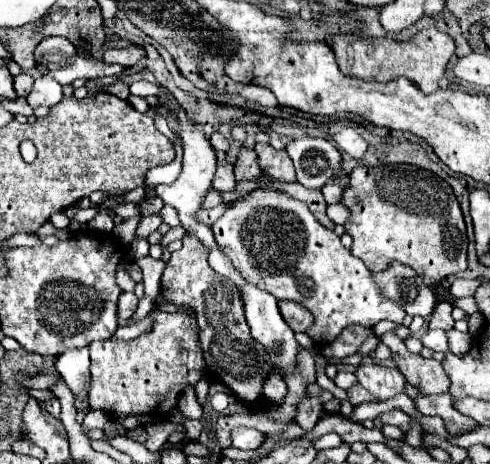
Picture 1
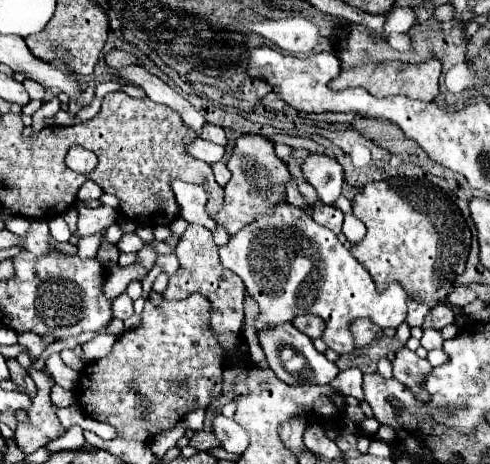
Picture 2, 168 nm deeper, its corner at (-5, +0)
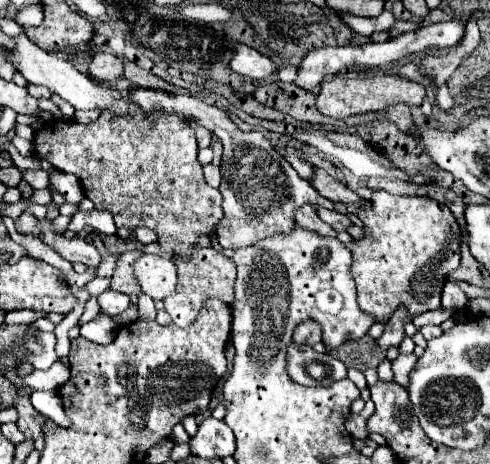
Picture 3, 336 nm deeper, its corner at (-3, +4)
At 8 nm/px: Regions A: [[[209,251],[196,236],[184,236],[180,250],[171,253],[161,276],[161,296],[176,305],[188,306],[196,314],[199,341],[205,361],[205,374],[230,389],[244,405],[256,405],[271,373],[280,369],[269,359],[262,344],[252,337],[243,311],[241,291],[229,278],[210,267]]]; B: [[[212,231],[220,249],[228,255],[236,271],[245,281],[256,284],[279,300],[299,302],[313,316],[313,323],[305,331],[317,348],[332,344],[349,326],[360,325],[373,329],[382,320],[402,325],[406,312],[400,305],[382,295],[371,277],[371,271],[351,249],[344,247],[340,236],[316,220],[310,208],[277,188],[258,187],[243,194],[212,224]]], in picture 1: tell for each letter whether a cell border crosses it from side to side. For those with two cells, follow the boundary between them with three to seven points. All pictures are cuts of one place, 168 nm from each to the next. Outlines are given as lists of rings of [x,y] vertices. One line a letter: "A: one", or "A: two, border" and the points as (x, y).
A: one
B: one

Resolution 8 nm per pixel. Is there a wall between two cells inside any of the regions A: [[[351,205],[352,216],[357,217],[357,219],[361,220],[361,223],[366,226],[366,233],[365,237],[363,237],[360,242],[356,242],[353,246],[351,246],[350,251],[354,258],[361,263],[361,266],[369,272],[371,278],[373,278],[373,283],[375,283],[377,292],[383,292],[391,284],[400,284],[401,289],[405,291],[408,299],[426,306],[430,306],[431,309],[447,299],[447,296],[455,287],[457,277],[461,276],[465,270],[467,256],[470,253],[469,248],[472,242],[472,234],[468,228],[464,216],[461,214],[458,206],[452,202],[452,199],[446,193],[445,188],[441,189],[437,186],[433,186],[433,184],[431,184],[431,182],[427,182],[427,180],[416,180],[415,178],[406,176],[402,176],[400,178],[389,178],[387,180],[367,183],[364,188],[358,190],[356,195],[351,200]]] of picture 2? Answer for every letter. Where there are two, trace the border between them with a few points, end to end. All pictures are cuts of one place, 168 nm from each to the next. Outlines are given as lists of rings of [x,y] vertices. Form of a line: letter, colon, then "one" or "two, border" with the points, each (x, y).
A: one

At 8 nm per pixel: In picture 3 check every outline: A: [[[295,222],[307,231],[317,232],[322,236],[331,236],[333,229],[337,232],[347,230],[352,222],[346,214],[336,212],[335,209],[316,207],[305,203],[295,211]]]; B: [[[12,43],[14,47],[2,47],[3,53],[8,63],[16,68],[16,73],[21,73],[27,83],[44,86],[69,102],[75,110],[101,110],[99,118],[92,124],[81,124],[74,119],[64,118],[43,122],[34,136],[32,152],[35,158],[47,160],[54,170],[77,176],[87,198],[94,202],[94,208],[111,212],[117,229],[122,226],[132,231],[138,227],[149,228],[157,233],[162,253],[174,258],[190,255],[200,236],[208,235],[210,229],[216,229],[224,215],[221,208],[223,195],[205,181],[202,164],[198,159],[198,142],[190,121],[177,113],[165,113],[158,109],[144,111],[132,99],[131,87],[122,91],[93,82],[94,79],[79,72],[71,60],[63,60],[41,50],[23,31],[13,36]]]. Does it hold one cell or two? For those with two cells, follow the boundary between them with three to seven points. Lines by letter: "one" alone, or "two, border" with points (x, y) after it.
A: two, border (316, 207), (316, 213), (334, 228)
B: two, border (123, 91), (122, 95), (128, 106), (127, 114), (115, 114), (107, 109), (101, 111)

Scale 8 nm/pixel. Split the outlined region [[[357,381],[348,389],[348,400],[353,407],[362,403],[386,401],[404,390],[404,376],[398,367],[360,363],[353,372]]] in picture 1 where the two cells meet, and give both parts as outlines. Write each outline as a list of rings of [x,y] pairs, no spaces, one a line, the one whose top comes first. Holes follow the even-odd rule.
[[[360,363],[353,373],[356,375],[357,382],[380,402],[401,394],[407,382],[398,367],[390,368],[375,363],[367,365]]]
[[[356,381],[351,388],[348,389],[348,400],[353,407],[360,406],[362,403],[375,402],[376,397],[371,392],[366,391],[360,383]]]

